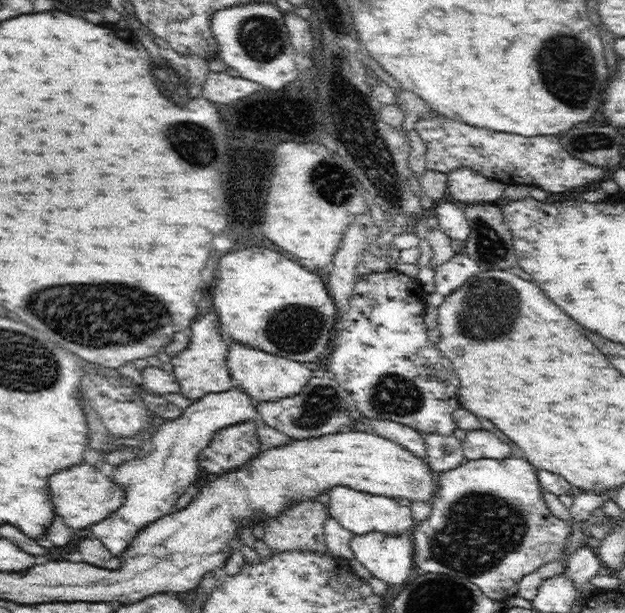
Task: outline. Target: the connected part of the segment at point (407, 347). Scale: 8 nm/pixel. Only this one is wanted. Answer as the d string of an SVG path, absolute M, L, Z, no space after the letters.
M396 269L384 272L363 270L347 303L347 311L339 317L329 369L340 385L350 393L365 421L372 418L390 419L413 427L422 434L449 436L457 428L453 412L461 407L457 397L460 383L458 377L452 375L454 370L450 363L442 359L444 355L437 348L437 344L428 341L429 329L426 328L424 316L427 304L424 294L416 277Z

